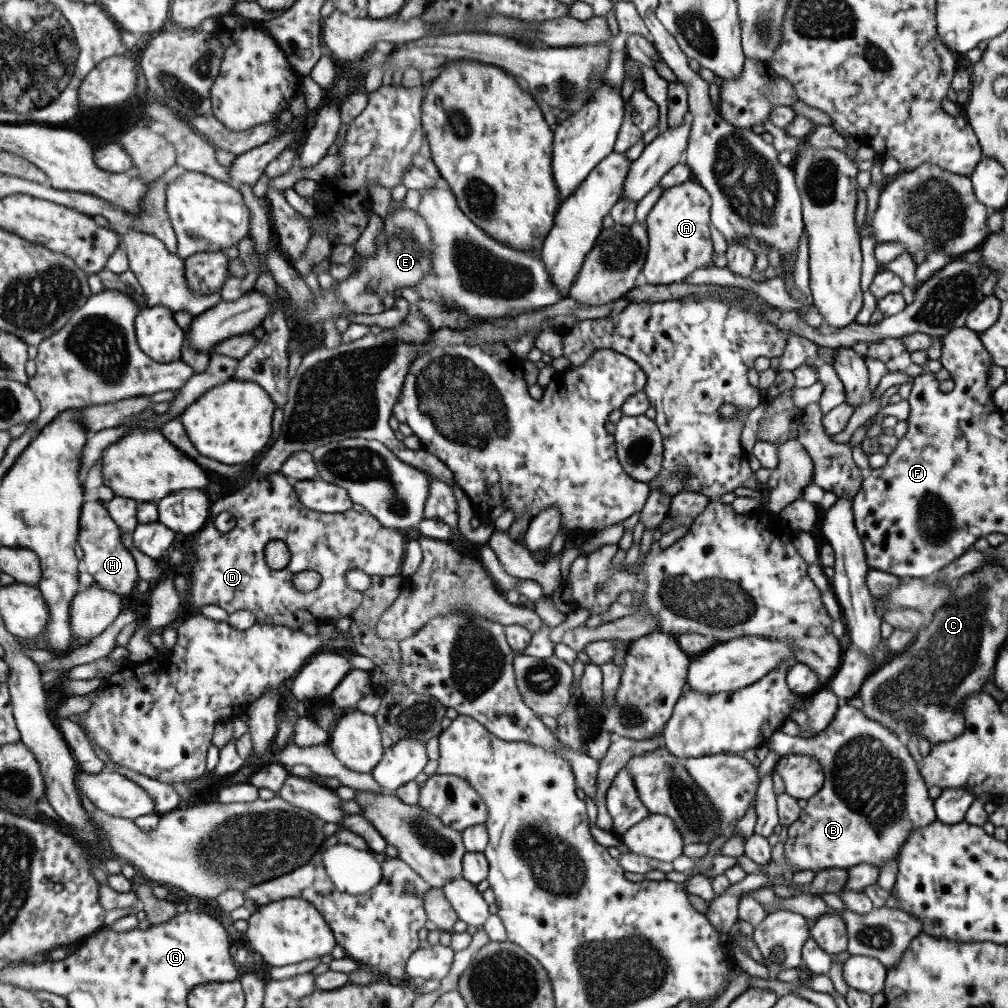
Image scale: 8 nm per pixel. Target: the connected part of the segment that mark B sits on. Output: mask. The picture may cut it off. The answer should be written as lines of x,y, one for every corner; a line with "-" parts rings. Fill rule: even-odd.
839,706
829,725
811,738
791,737
776,730
767,744
768,750
778,758
791,754
815,758
824,774
820,789
804,802
801,813
787,829
785,858
796,872
848,868
859,863
871,863
880,868
891,859
896,862
899,849
911,831
935,820
933,799
929,798
928,788
918,771
919,765
909,755
903,739
897,738
879,723
865,718
857,708

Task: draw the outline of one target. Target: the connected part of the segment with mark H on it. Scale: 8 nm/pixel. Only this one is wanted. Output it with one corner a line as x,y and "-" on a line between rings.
99,499
84,503
82,528
78,538
78,544
83,550
81,569
93,576
94,582
99,583
105,590
116,592
124,598
136,590
139,572
137,572
133,554
122,540
122,533
118,522
115,522
110,510
106,507
106,503

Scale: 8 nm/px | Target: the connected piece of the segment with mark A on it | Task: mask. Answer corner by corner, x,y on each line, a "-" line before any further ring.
689,180
662,189
661,196
645,218
648,251
641,267
639,282
650,285
670,285
681,283
694,270
709,267
714,260
714,252
709,238
709,208
710,198
707,191
695,180

